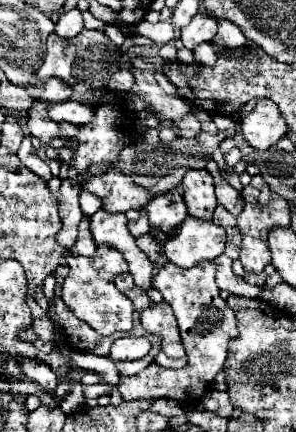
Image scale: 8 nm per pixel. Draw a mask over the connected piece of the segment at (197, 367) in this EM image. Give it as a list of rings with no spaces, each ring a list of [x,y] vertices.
[[[211,261],[197,263],[191,269],[181,269],[173,263],[167,263],[155,275],[153,287],[161,291],[163,299],[173,307],[189,363],[183,369],[163,369],[157,363],[151,363],[137,375],[123,377],[123,381],[119,383],[119,391],[125,401],[165,397],[175,399],[183,407],[187,407],[187,403],[199,401],[211,389],[215,375],[223,369],[227,361],[229,341],[237,335],[235,313],[219,297],[219,287],[215,283],[215,265]]]

